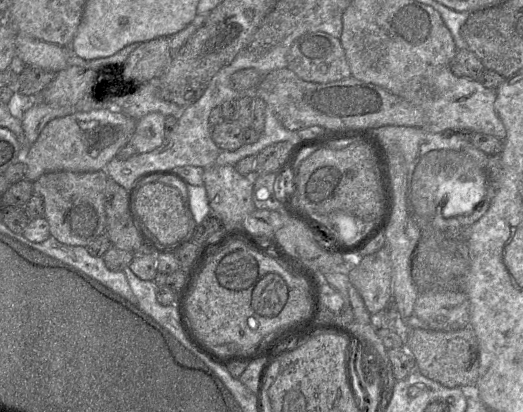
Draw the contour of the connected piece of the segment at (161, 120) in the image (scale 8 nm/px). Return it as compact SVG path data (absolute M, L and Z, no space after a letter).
M153 112L136 120L130 144L137 153L151 152L163 143L167 132L166 119L165 115Z

